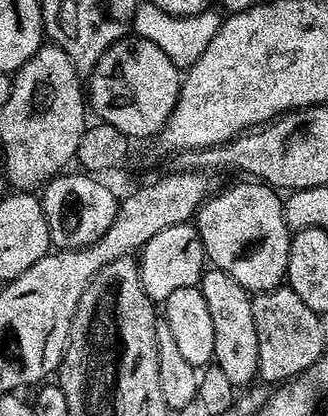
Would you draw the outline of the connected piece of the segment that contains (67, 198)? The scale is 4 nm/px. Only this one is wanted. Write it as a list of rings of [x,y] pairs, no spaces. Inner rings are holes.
[[[62,172],[56,178],[49,179],[40,191],[41,207],[47,216],[49,240],[54,247],[67,250],[80,250],[82,246],[95,244],[107,228],[111,228],[111,220],[115,220],[119,205],[118,195],[113,195],[109,186],[104,186],[100,177],[88,172],[69,174]]]

